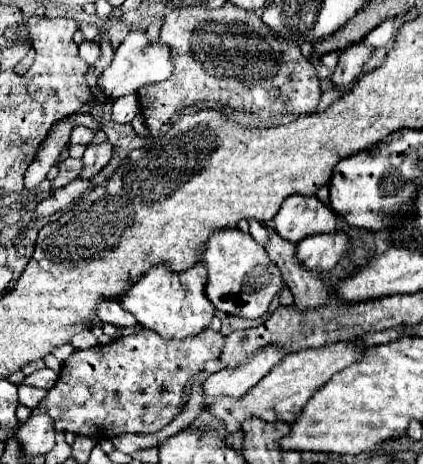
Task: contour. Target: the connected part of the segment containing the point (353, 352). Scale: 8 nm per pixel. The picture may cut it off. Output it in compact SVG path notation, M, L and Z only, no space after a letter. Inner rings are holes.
M348 342L328 344L322 348L306 348L300 352L286 354L286 358L274 368L262 382L258 382L254 388L250 388L244 396L232 398L232 396L218 396L212 406L208 406L208 412L220 422L224 440L234 438L238 432L242 432L242 422L248 418L260 418L264 422L276 422L282 420L286 424L292 424L296 414L302 412L308 398L322 388L336 372L348 368L354 360L358 360L358 354L364 352L360 346L348 346Z

